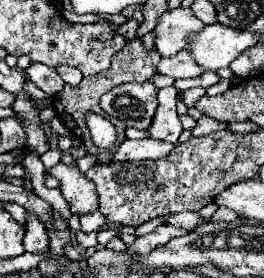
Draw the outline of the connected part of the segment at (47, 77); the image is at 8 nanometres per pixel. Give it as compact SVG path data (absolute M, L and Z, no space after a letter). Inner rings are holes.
M32 63L28 69L26 69L26 77L36 83L46 95L54 97L62 91L64 87L64 81L60 79L60 75L56 73L54 67L46 67L42 63Z

